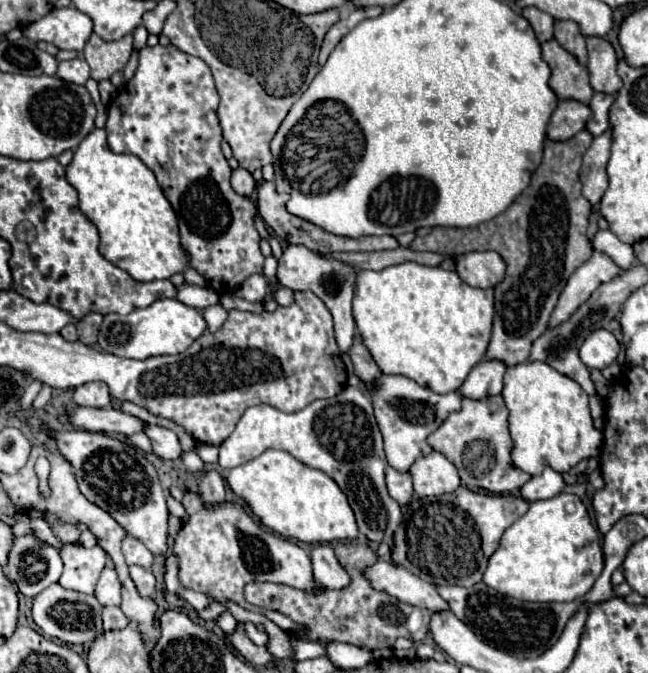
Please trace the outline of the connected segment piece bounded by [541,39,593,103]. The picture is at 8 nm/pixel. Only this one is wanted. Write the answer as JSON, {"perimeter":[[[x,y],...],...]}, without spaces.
{"perimeter":[[[555,39],[541,45],[543,57],[551,67],[549,85],[559,99],[577,99],[589,103],[593,97],[593,87],[589,83],[589,71],[581,65],[573,53],[563,49]]]}

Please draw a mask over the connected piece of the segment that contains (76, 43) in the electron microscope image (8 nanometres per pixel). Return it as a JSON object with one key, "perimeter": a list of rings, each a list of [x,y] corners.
{"perimeter":[[[55,7],[43,19],[29,23],[23,29],[23,35],[31,41],[47,41],[59,49],[83,51],[89,35],[93,31],[93,21],[79,9]]]}

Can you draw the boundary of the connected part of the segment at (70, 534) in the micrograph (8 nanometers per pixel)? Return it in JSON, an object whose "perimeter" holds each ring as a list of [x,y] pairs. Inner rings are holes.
{"perimeter":[[[57,519],[57,521],[51,523],[49,527],[51,527],[53,535],[55,535],[57,539],[61,539],[61,541],[67,541],[67,543],[77,543],[77,541],[79,541],[81,531],[79,531],[79,527],[77,527],[75,523],[69,523],[69,521],[61,521],[61,519]]]}

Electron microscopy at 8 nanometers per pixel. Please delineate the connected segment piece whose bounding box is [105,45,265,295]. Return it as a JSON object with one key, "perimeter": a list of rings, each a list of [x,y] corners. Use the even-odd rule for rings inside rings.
{"perimeter":[[[171,45],[143,47],[133,79],[119,89],[107,105],[109,119],[105,131],[113,153],[131,153],[155,173],[165,197],[177,213],[181,245],[189,253],[189,265],[203,275],[207,287],[225,295],[235,293],[247,277],[263,273],[265,257],[259,251],[259,233],[253,227],[253,215],[257,213],[255,203],[247,197],[239,197],[229,185],[231,169],[221,153],[221,127],[215,113],[217,105],[219,95],[211,69],[199,57],[191,57]]]}

